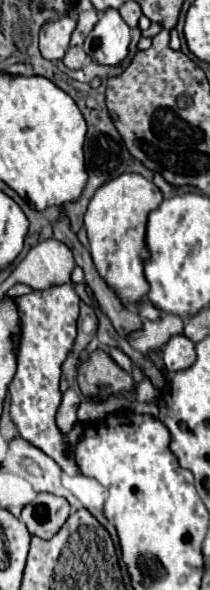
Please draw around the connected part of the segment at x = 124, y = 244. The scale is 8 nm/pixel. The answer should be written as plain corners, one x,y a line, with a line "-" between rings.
125,172
105,182
89,202
85,212
85,230
89,236
89,250
101,278
115,288
117,296
127,304
143,300
149,284
145,284
141,260
145,258
145,220
163,200
161,190
137,172

